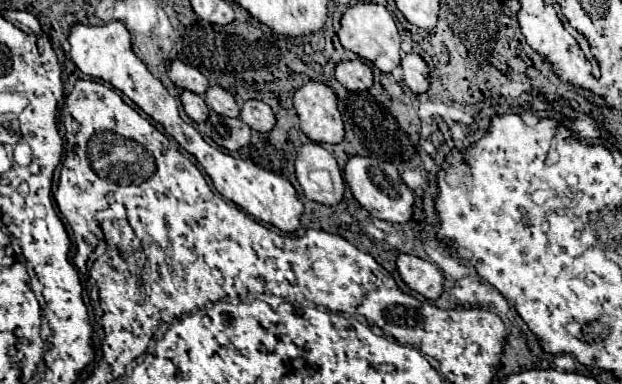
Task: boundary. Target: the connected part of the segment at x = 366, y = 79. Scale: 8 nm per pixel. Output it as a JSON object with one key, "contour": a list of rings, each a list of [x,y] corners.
{"contour":[[[345,60],[335,68],[335,78],[347,90],[367,90],[373,84],[371,68],[361,60]]]}

